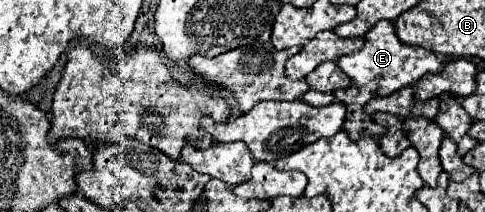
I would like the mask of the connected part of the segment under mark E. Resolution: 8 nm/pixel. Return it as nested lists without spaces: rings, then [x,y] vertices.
[[[377,23],[377,27],[371,27],[363,39],[365,39],[363,47],[359,51],[343,55],[337,61],[337,65],[359,87],[367,85],[373,79],[379,79],[377,95],[381,95],[381,97],[387,97],[393,91],[403,89],[403,87],[413,87],[427,73],[443,71],[443,63],[437,59],[437,55],[433,51],[411,47],[411,45],[401,45],[401,41],[395,35],[393,23]]]

